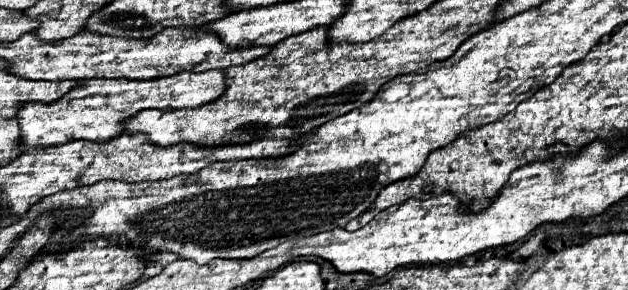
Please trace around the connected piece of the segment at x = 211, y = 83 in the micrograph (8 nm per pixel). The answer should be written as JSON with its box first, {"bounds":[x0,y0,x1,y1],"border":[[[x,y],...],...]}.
{"bounds":[17,69,225,151],"border":[[[215,69],[215,71],[205,71],[205,73],[191,73],[191,71],[181,71],[171,77],[161,77],[161,79],[151,79],[151,81],[131,81],[131,79],[91,79],[83,81],[83,85],[71,89],[63,99],[43,105],[43,103],[27,103],[19,109],[17,119],[19,127],[23,133],[23,147],[25,151],[35,151],[41,147],[55,147],[63,143],[71,143],[75,139],[85,139],[85,141],[97,141],[105,143],[107,139],[115,139],[115,135],[125,133],[123,123],[131,117],[135,117],[143,109],[183,109],[183,107],[201,107],[203,103],[215,101],[219,95],[225,91],[225,71]]]}

